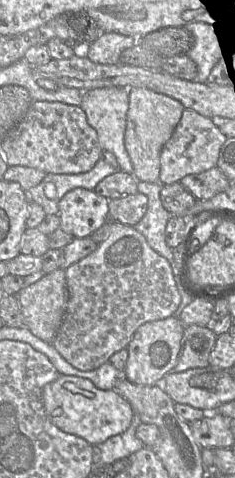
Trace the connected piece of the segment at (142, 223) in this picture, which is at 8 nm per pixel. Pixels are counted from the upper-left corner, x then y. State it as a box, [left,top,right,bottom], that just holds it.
[133,181,173,269]

